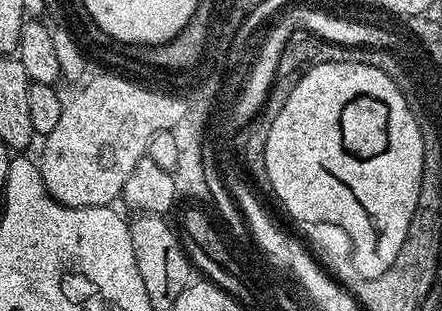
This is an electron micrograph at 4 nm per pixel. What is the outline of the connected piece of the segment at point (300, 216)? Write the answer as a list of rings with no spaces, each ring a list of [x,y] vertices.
[[[330,58],[327,61],[305,68],[296,77],[293,88],[289,91],[289,97],[283,102],[283,110],[279,110],[279,114],[275,114],[275,122],[271,122],[271,134],[267,134],[265,180],[267,184],[273,187],[278,202],[285,207],[285,212],[291,219],[298,220],[298,225],[331,223],[333,226],[341,227],[350,236],[352,271],[360,276],[362,280],[379,278],[379,274],[383,274],[383,270],[387,270],[387,266],[391,266],[391,262],[395,262],[395,258],[399,254],[399,246],[403,246],[403,238],[407,238],[411,218],[417,209],[423,168],[423,134],[420,133],[420,128],[417,125],[416,114],[411,110],[407,98],[400,92],[396,82],[376,63],[360,64],[357,60]]]

